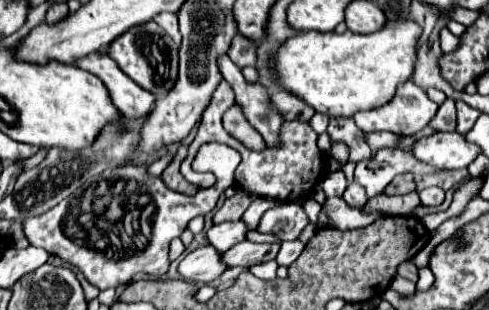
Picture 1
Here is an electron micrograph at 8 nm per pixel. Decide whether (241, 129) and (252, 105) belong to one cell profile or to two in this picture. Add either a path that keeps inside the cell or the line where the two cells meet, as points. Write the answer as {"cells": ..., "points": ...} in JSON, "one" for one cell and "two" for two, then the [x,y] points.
{"cells":"two","points":[[235,103],[241,106],[245,117],[260,132],[268,146]]}

